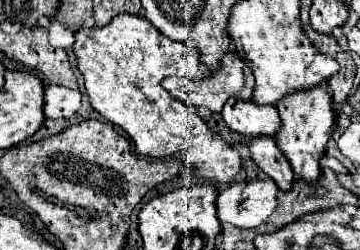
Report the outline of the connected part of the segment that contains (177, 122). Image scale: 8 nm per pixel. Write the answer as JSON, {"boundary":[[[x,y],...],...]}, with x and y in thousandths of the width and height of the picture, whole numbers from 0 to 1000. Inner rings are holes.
{"boundary":[[[319,64],[308,96],[286,112],[225,112],[208,128],[208,176],[203,176],[208,224],[214,224],[214,272],[236,312],[236,352],[253,392],[253,424],[308,496],[342,512],[369,576],[375,608],[386,624],[414,632],[486,632],[514,624],[519,656],[531,656],[542,680],[581,696],[586,728],[625,736],[653,712],[653,696],[669,680],[669,624],[658,600],[647,600],[608,536],[586,528],[564,472],[547,456],[536,424],[519,424],[497,400],[486,400],[469,368],[453,360],[447,328],[464,304],[497,304],[519,320],[564,320],[575,312],[581,280],[558,264],[553,208],[508,168],[481,168],[442,136],[442,120],[425,112],[425,96],[392,64]]]}

